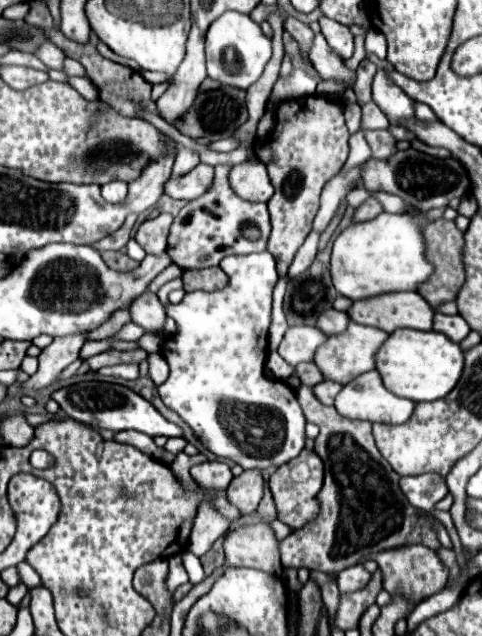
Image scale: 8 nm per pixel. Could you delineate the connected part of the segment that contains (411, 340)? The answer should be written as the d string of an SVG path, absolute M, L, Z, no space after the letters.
M394 331L384 347L376 353L376 369L382 375L384 385L398 397L406 397L414 403L436 401L446 397L458 383L464 369L464 351L458 343L450 341L438 331Z

